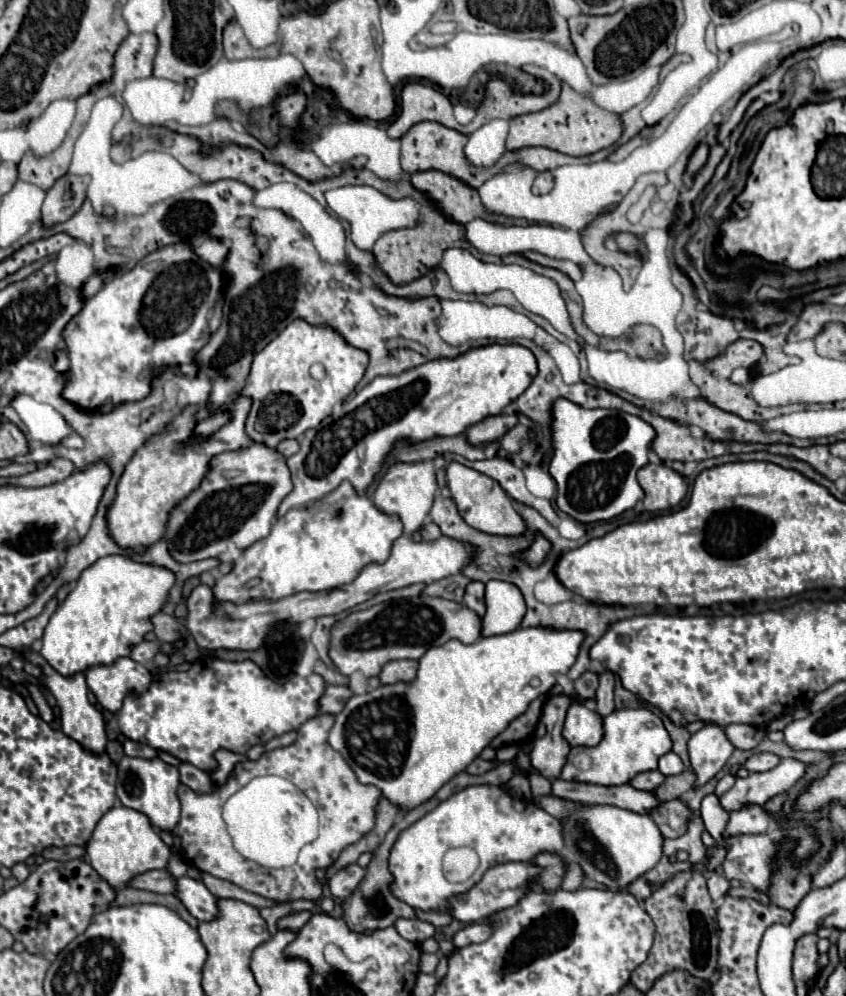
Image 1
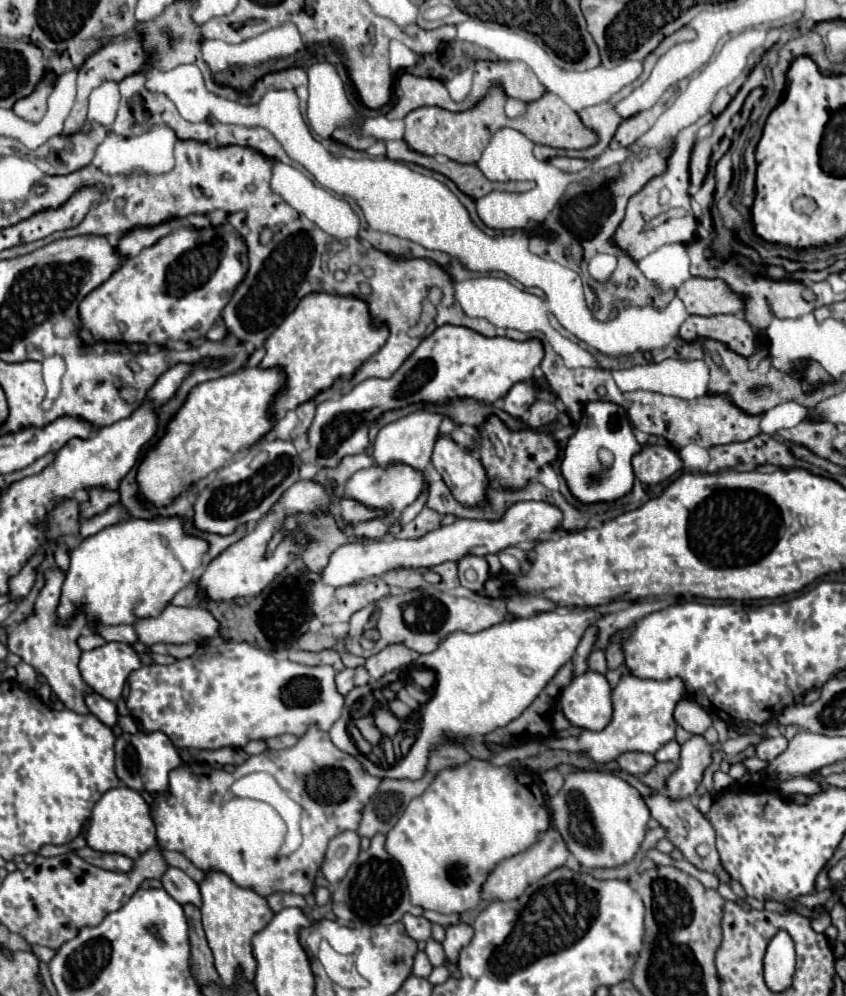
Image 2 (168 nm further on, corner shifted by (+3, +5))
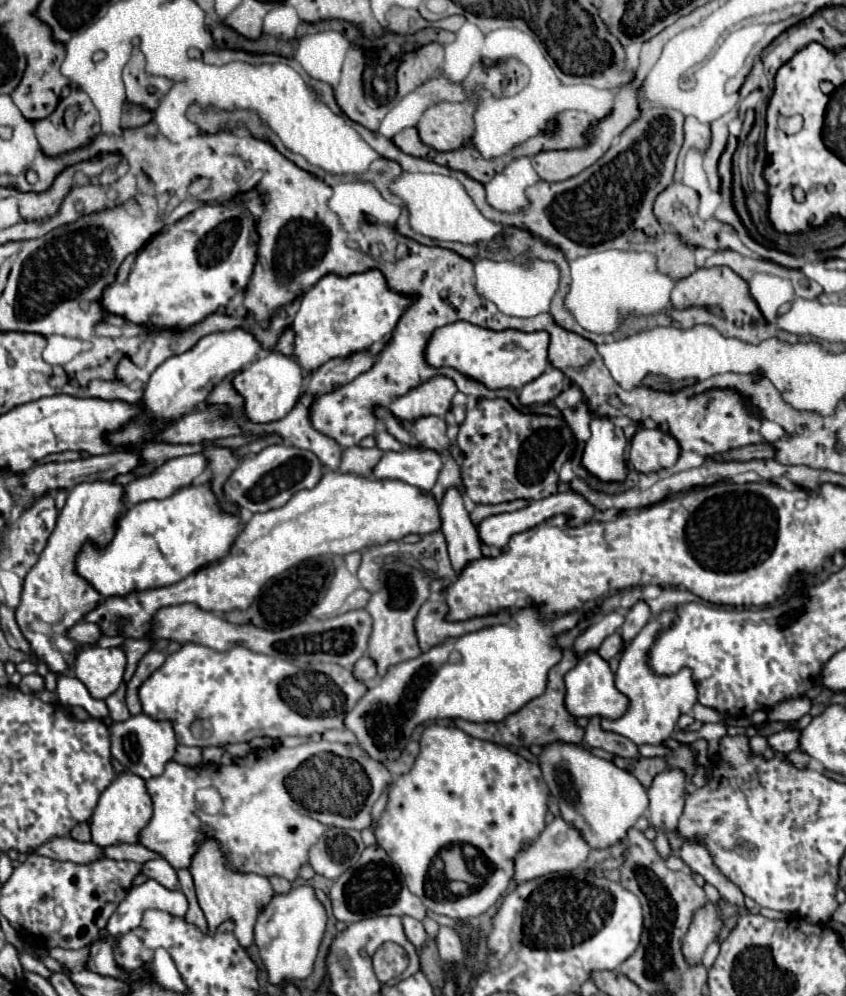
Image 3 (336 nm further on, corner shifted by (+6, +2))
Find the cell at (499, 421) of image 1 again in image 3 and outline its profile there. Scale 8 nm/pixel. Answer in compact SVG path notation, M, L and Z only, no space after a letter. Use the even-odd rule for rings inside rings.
M547 368L539 378L525 384L519 392L521 404L543 404L553 400L565 388L565 374L559 368Z

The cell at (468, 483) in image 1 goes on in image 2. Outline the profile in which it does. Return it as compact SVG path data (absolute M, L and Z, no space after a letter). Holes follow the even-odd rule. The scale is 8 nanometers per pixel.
M438 437L432 463L460 505L486 505L488 475L476 455L456 445L450 437Z

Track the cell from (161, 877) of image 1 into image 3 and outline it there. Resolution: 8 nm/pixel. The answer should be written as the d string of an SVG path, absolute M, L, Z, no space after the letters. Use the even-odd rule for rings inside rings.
M53 836L49 842L41 844L37 850L37 854L47 856L47 858L55 858L55 860L69 860L69 862L77 862L77 864L87 864L93 860L103 858L101 848L93 842L77 842L69 836L59 838Z

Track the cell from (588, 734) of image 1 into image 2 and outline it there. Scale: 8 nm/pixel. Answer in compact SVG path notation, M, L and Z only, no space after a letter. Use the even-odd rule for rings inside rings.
M586 671L562 691L562 711L572 727L600 731L612 717L610 685L604 675Z

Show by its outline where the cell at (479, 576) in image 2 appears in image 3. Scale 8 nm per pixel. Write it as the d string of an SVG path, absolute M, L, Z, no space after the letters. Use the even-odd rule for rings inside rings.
M447 488L441 498L441 532L447 538L449 558L453 568L461 572L461 568L475 558L481 558L481 544L477 530L465 510L463 494L457 488Z

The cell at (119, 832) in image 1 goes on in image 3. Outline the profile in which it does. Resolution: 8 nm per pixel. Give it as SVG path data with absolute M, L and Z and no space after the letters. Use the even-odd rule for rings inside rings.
M129 770L119 772L113 782L101 792L95 812L91 816L91 834L97 846L111 844L135 844L139 832L147 826L153 816L153 802L145 788L145 780Z

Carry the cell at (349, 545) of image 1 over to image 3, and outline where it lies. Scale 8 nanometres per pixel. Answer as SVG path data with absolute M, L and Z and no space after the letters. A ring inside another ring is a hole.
M405 446L403 452L385 452L373 470L375 478L403 480L429 492L443 468L441 454L425 446Z

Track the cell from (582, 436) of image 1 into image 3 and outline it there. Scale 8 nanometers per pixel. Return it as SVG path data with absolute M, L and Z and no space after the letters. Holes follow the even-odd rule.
M607 418L591 420L591 440L583 450L583 466L601 480L625 480L625 444L619 428Z

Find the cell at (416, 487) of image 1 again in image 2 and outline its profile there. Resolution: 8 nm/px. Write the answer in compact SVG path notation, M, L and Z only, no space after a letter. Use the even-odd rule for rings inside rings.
M418 411L418 413L412 413L400 421L396 421L396 423L386 425L384 429L380 429L380 433L374 441L374 463L378 467L402 463L402 465L408 465L422 473L424 467L432 459L432 449L434 449L434 443L438 437L440 421L442 421L440 415L432 415L428 411Z

